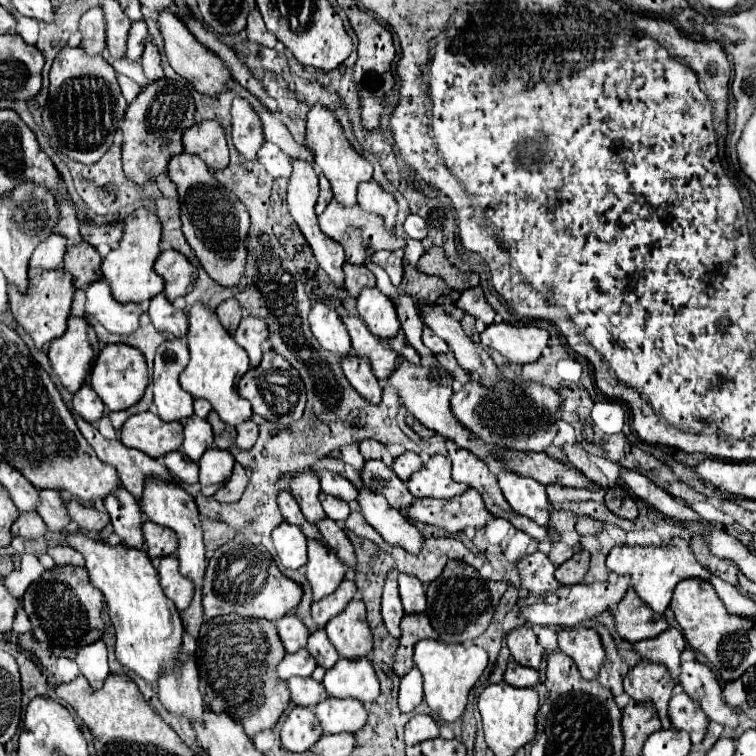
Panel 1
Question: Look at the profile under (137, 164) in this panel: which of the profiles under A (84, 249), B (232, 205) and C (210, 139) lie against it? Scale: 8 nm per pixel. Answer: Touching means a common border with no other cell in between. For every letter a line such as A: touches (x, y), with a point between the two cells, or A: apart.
A: apart
B: touches (170, 160)
C: touches (184, 132)

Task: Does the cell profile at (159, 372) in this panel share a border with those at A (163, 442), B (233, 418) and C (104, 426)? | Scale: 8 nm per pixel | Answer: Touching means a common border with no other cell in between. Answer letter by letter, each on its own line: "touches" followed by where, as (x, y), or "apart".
A: touches (167, 421)
B: touches (184, 369)
C: apart

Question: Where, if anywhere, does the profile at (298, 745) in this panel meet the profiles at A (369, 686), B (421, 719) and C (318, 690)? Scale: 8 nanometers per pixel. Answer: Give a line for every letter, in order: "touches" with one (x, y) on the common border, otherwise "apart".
A: apart
B: apart
C: touches (305, 706)

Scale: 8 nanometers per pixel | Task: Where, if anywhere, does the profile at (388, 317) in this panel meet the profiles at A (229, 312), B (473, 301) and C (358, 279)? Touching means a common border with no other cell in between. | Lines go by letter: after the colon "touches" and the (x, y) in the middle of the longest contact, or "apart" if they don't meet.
A: apart
B: apart
C: touches (365, 288)

